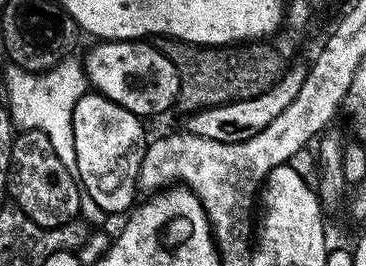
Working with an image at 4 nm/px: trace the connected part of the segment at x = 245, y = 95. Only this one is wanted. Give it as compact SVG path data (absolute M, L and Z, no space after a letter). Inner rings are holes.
M167 40L157 41L157 50L172 62L178 72L177 107L183 108L183 113L199 112L202 108L215 108L222 104L229 104L234 100L251 100L256 94L264 94L284 71L284 60L274 56L270 48L234 48L230 56L222 56L222 52L202 52L202 48L186 48L186 44L171 44Z

